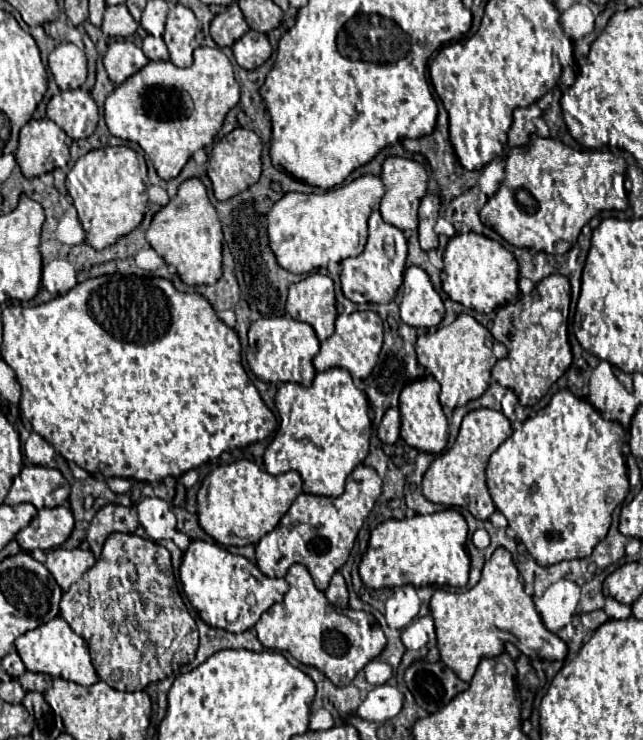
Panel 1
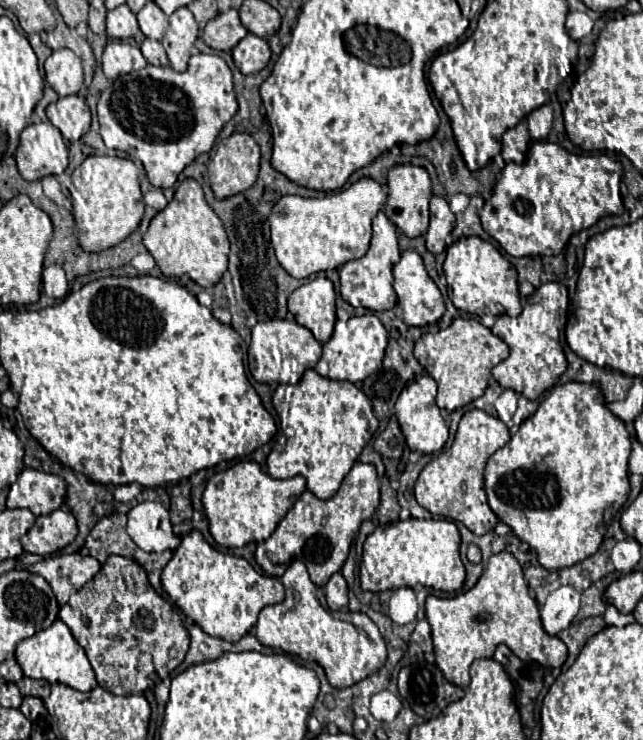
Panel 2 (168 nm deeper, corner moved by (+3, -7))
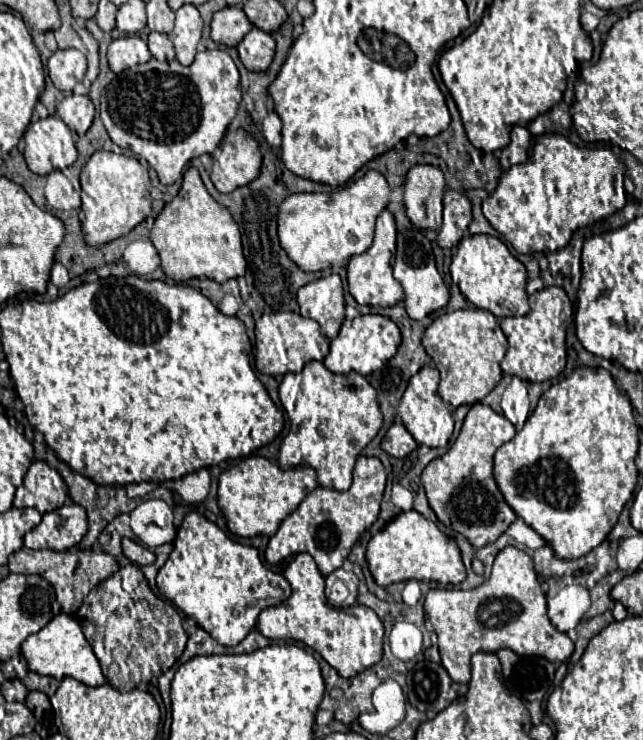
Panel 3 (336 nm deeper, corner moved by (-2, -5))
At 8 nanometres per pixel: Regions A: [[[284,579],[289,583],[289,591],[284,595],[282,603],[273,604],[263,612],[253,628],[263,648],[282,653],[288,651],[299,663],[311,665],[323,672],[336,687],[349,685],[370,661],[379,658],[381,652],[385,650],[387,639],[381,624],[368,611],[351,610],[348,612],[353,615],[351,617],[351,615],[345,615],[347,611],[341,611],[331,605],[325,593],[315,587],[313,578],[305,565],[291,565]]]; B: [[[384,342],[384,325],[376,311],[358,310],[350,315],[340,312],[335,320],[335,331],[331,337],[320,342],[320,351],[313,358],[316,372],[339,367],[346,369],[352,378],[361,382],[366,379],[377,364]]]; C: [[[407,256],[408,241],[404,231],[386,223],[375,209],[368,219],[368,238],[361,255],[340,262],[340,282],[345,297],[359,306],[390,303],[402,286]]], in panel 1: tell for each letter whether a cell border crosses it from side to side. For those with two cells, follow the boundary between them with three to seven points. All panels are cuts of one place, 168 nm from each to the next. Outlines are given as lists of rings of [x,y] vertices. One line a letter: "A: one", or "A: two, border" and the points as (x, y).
A: one
B: one
C: one

